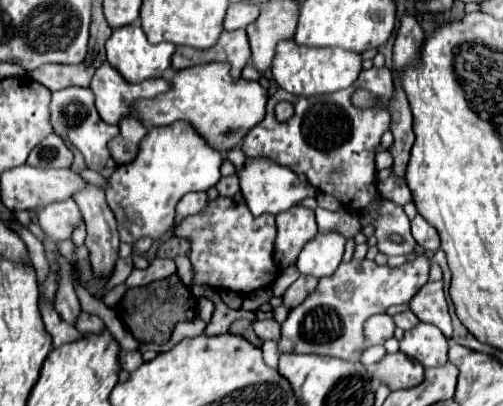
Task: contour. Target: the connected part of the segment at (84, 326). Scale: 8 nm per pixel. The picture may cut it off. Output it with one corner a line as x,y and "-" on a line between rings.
86,312
80,314
80,320
78,320
78,330
80,332
92,332
92,334
96,332
98,334
98,332
104,332
104,328
106,326
98,316
88,316

